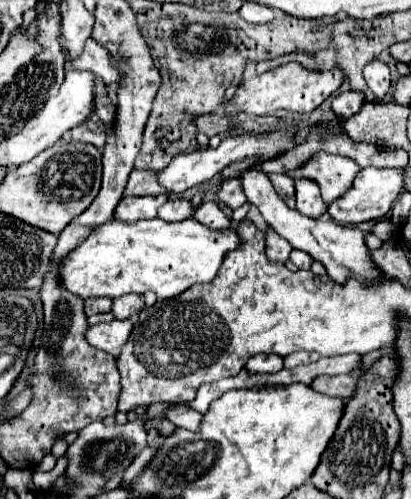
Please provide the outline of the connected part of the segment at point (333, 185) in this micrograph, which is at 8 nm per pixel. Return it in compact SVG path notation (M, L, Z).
M319 151L303 165L293 171L287 171L285 175L291 179L315 181L321 189L321 199L329 205L331 201L335 201L335 197L341 197L351 187L355 173L359 173L359 165L355 165L355 161Z

